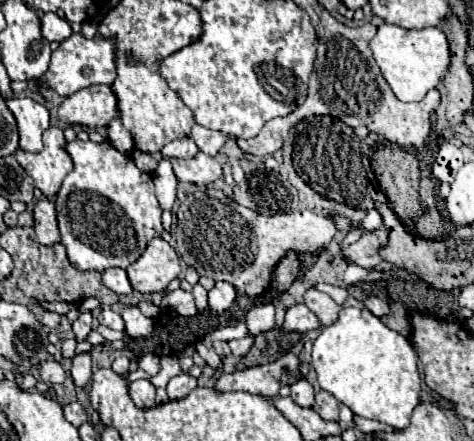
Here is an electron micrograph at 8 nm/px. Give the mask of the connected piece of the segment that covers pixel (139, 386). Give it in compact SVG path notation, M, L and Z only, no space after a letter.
M136 380L136 382L130 384L130 398L132 398L136 408L146 410L146 408L156 406L154 392L156 390L152 390L152 382L150 380Z

